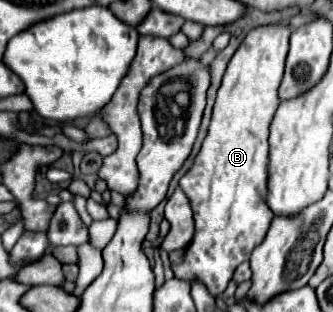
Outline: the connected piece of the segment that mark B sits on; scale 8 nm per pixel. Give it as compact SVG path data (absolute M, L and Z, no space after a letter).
M265 24L249 30L217 90L209 132L193 168L179 180L193 210L195 234L183 260L173 266L173 274L189 284L201 282L211 296L225 292L235 268L247 262L253 248L263 242L275 216L265 204L267 138L271 118L279 106L277 88L283 78L290 36L291 26L285 24Z

